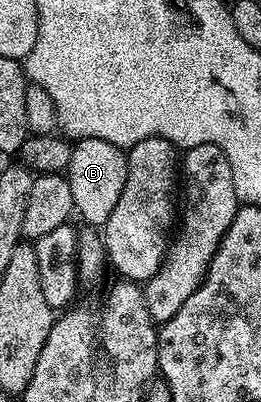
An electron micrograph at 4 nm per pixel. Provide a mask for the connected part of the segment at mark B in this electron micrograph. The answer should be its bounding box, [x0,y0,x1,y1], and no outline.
[67,139,127,229]

